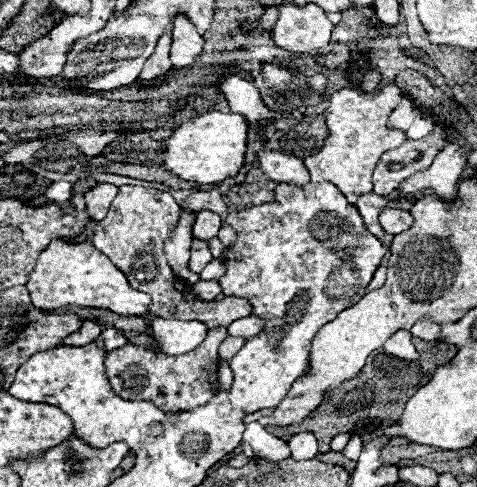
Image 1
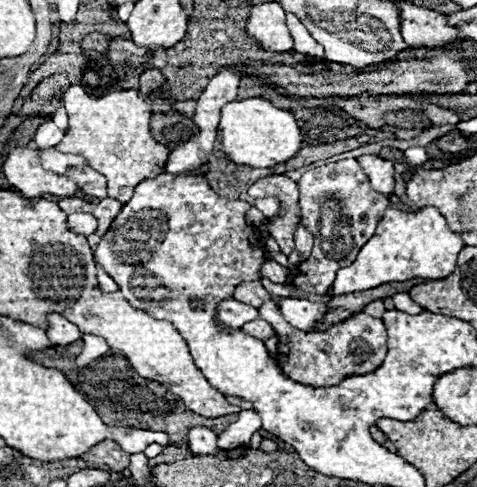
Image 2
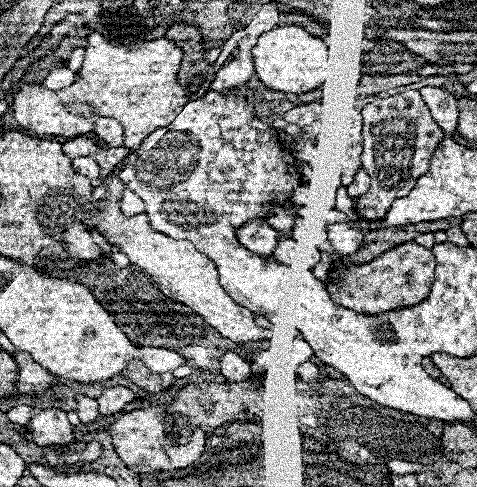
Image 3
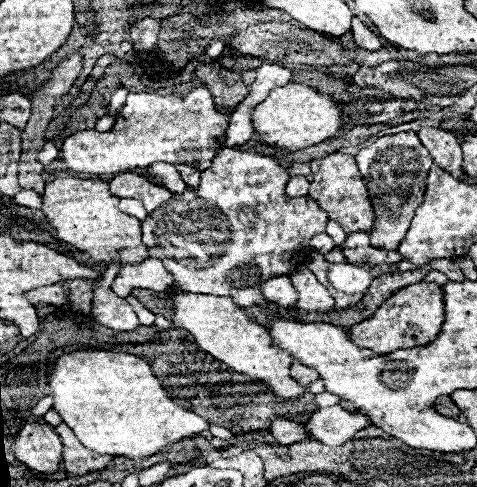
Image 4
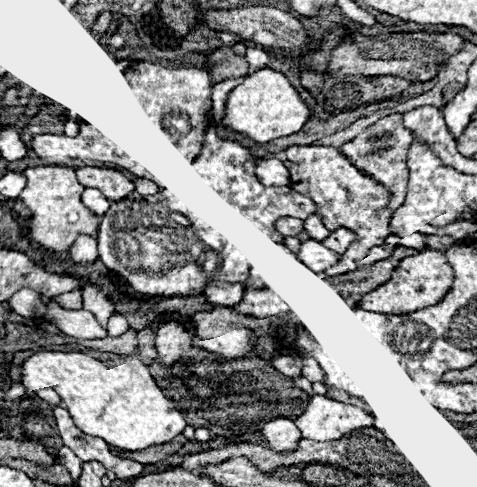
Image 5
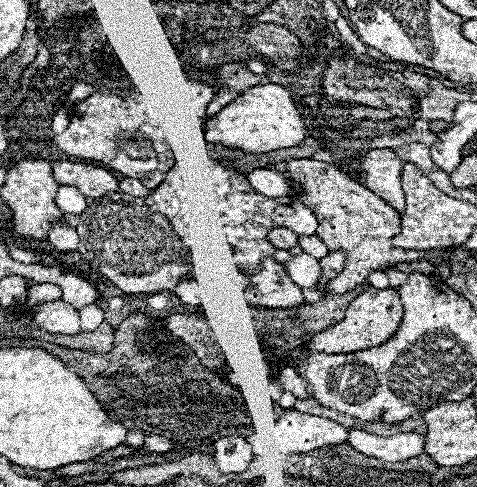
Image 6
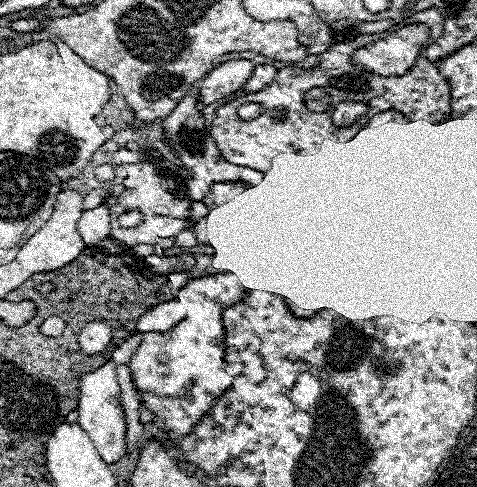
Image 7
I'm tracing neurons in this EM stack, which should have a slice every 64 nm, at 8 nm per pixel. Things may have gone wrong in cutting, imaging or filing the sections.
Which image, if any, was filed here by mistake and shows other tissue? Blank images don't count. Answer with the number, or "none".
7

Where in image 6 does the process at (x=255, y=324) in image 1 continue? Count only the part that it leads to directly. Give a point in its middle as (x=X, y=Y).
(x=191, y=292)

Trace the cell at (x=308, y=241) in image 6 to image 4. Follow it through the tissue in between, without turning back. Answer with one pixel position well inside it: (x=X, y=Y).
(x=335, y=230)

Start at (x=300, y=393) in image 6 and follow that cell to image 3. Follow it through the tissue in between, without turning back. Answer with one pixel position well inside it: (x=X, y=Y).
(x=43, y=205)

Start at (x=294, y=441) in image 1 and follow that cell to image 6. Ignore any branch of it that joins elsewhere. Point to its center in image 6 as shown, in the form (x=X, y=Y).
(x=234, y=454)

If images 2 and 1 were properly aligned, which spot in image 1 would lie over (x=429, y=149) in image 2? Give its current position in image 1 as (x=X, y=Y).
(x=44, y=184)

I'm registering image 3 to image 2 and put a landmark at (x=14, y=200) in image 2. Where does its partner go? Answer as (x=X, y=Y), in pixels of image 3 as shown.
(x=22, y=141)

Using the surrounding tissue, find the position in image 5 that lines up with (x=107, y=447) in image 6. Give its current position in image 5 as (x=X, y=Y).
(x=175, y=439)

